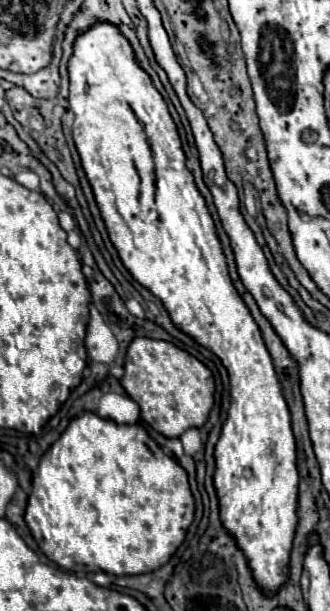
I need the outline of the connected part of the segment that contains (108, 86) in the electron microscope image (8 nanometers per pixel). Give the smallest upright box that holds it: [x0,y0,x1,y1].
[68,21,298,595]

